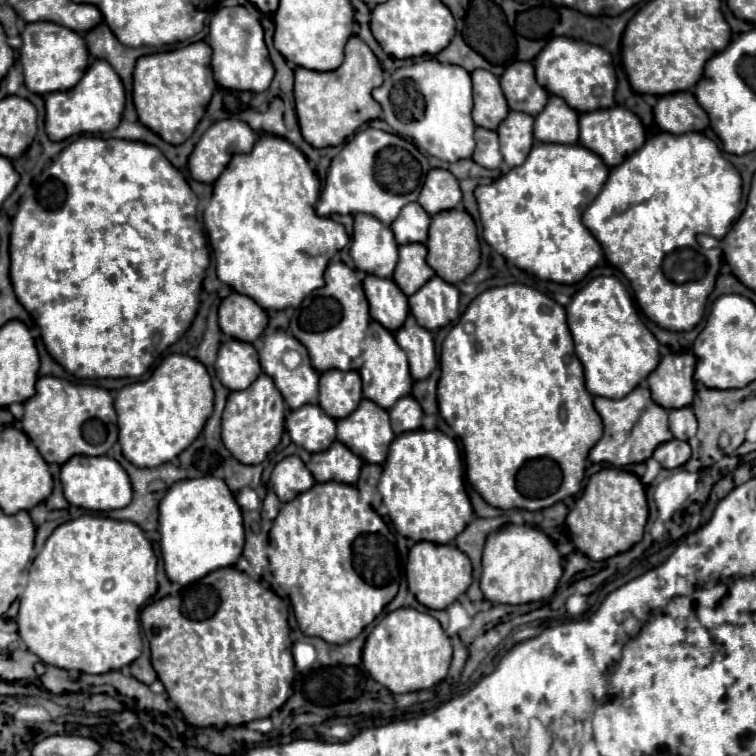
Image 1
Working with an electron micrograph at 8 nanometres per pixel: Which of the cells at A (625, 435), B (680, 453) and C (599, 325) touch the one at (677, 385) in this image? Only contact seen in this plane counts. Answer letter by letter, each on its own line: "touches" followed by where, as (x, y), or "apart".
A: touches (652, 397)
B: apart
C: touches (654, 368)

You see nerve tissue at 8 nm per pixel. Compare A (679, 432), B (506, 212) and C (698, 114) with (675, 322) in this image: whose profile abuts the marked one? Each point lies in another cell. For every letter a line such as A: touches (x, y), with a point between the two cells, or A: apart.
A: apart
B: touches (585, 210)
C: touches (679, 133)

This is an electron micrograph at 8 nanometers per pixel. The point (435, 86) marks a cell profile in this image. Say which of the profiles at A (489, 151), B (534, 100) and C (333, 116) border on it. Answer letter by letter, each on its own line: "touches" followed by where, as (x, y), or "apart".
A: touches (474, 140)
B: apart
C: touches (376, 99)

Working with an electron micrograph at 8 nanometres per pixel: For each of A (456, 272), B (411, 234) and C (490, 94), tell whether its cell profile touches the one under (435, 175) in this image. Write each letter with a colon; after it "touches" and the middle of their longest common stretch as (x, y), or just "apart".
A: touches (445, 210)
B: touches (423, 209)
C: apart

